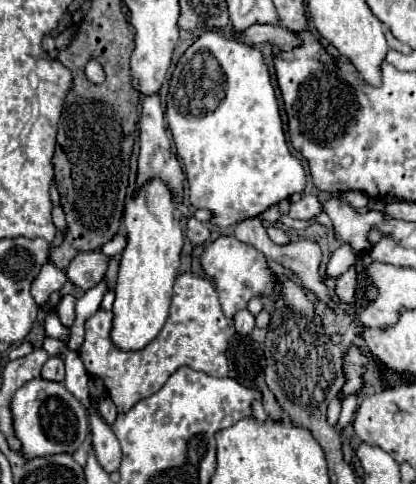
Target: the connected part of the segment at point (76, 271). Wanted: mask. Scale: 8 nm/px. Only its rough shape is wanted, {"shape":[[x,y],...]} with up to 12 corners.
{"shape":[[99,251],[77,255],[66,275],[81,289],[103,281],[109,257]]}

